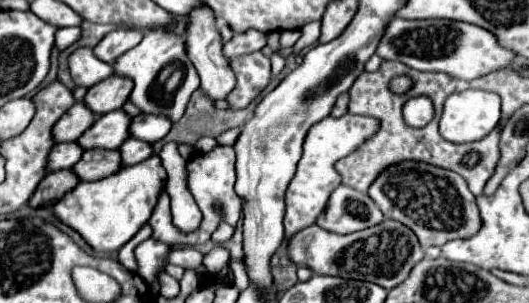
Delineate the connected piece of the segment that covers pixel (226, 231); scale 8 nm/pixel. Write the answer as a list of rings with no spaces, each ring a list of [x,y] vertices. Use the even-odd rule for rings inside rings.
[[[221,222],[219,227],[215,229],[215,233],[211,235],[211,241],[213,241],[213,243],[223,243],[223,241],[227,241],[231,235],[233,235],[233,227],[227,225],[225,222]]]

